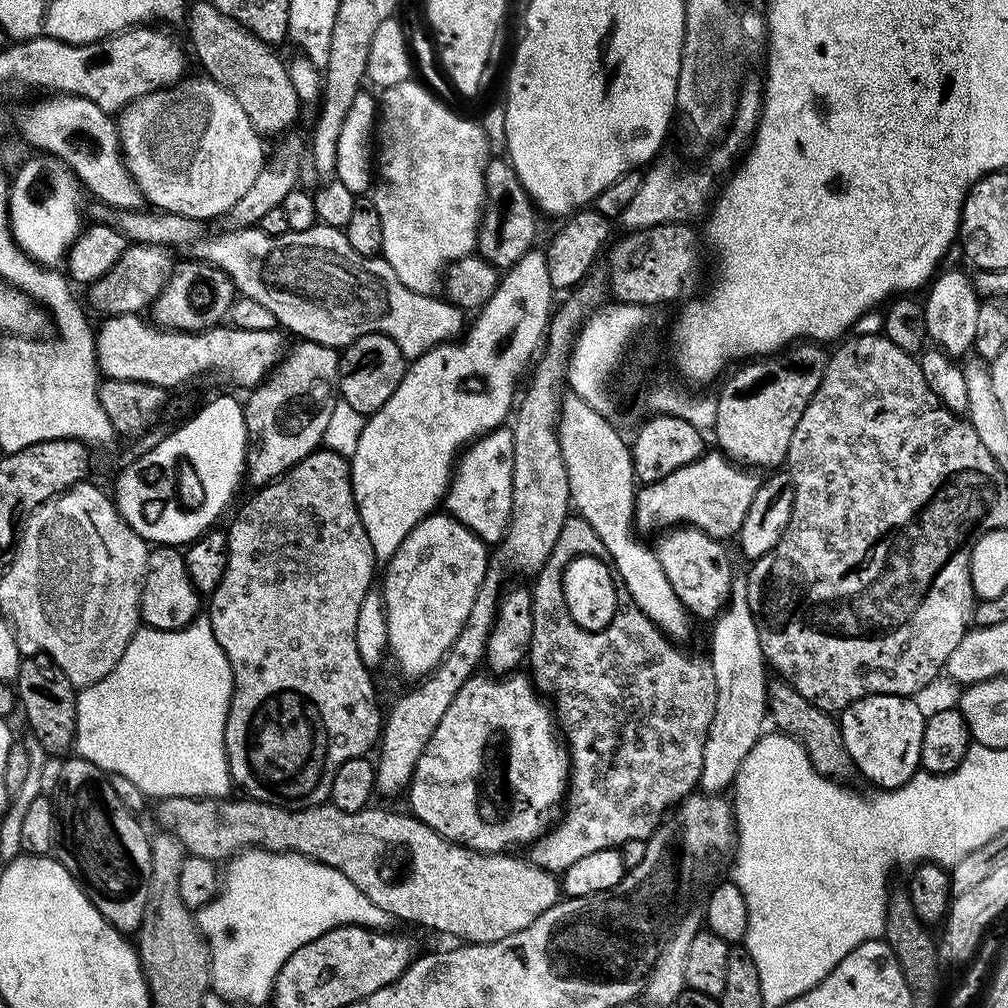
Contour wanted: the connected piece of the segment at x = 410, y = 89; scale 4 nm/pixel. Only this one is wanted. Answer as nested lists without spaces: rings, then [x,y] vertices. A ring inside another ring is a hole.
[[[416,78],[383,89],[378,96],[378,115],[374,127],[374,183],[370,199],[382,221],[382,258],[398,274],[406,290],[435,296],[441,291],[442,277],[450,264],[477,251],[476,235],[484,210],[484,171],[490,153],[484,129],[475,120],[451,112],[435,100]]]

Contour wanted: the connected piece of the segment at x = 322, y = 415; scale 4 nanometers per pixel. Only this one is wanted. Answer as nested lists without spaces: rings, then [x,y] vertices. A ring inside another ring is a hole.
[[[300,340],[285,351],[281,361],[272,369],[263,384],[256,385],[247,393],[244,404],[244,421],[248,435],[248,454],[246,457],[246,480],[252,486],[263,486],[284,475],[302,458],[321,447],[326,434],[326,422],[330,422],[330,410],[334,410],[340,387],[340,352],[315,344],[313,340]]]

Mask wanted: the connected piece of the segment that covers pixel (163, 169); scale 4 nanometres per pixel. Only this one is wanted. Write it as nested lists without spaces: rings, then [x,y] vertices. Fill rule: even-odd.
[[[197,74],[193,80],[185,78],[171,88],[159,88],[157,92],[126,105],[118,116],[118,131],[124,164],[141,197],[147,203],[149,200],[153,209],[173,212],[191,220],[207,222],[215,216],[227,217],[238,198],[249,195],[255,189],[252,187],[260,171],[266,168],[265,141],[254,130],[250,118],[246,118],[246,110],[238,106],[238,98],[203,74]]]

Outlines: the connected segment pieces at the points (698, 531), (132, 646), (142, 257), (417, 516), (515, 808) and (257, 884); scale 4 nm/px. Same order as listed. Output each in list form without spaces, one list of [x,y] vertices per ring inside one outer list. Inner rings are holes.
[[[673,526],[654,544],[655,554],[666,572],[674,593],[695,619],[715,621],[724,611],[724,605],[732,594],[732,560],[717,537],[710,536],[701,528]]]
[[[197,618],[185,628],[178,630],[154,630],[143,626],[137,628],[135,634],[130,638],[122,658],[118,658],[118,666],[106,674],[98,682],[94,682],[89,688],[79,689],[76,697],[76,738],[78,755],[83,760],[88,760],[94,766],[98,766],[105,774],[122,774],[124,778],[130,778],[138,790],[146,794],[160,792],[169,796],[191,796],[193,798],[224,798],[233,791],[232,775],[228,769],[228,756],[224,752],[224,727],[228,717],[228,707],[232,701],[232,671],[230,662],[218,646],[218,642],[212,633],[210,622],[206,618]]]
[[[129,243],[116,265],[87,289],[89,302],[98,311],[104,312],[100,314],[105,317],[143,313],[163,290],[165,282],[171,276],[174,267],[172,256],[173,253],[167,248],[159,248],[153,244]]]
[[[528,252],[499,277],[493,296],[475,313],[476,321],[467,325],[462,339],[438,344],[415,357],[390,402],[365,419],[362,438],[358,438],[358,450],[354,450],[350,458],[352,489],[356,509],[362,518],[362,526],[366,526],[366,534],[370,534],[370,546],[374,546],[377,561],[391,560],[406,534],[410,534],[418,522],[433,515],[439,504],[441,507],[452,482],[454,461],[462,450],[479,436],[501,427],[507,416],[509,419],[518,396],[516,383],[524,367],[533,363],[548,331],[548,322],[554,312],[552,295],[554,289],[544,252]]]
[[[517,670],[511,674],[501,675],[499,678],[492,674],[471,676],[462,686],[462,690],[458,690],[454,702],[450,702],[450,710],[446,710],[446,714],[442,714],[442,722],[438,722],[438,730],[434,730],[430,742],[424,748],[422,758],[418,758],[412,775],[412,783],[406,789],[408,804],[412,807],[409,808],[411,815],[415,816],[417,820],[421,820],[426,826],[433,828],[440,836],[445,836],[450,841],[478,852],[500,854],[505,850],[515,849],[512,848],[515,844],[528,846],[539,840],[545,832],[549,831],[550,825],[553,823],[552,811],[555,810],[559,800],[561,803],[570,783],[570,753],[558,735],[558,724],[554,719],[553,709],[550,707],[549,701],[542,698],[535,683],[525,673],[524,677],[522,673],[523,671]]]
[[[245,848],[231,857],[226,867],[222,890],[195,917],[208,944],[211,991],[228,1002],[265,1003],[286,958],[332,928],[358,924],[387,931],[394,924],[392,915],[374,906],[346,874],[309,856]]]

